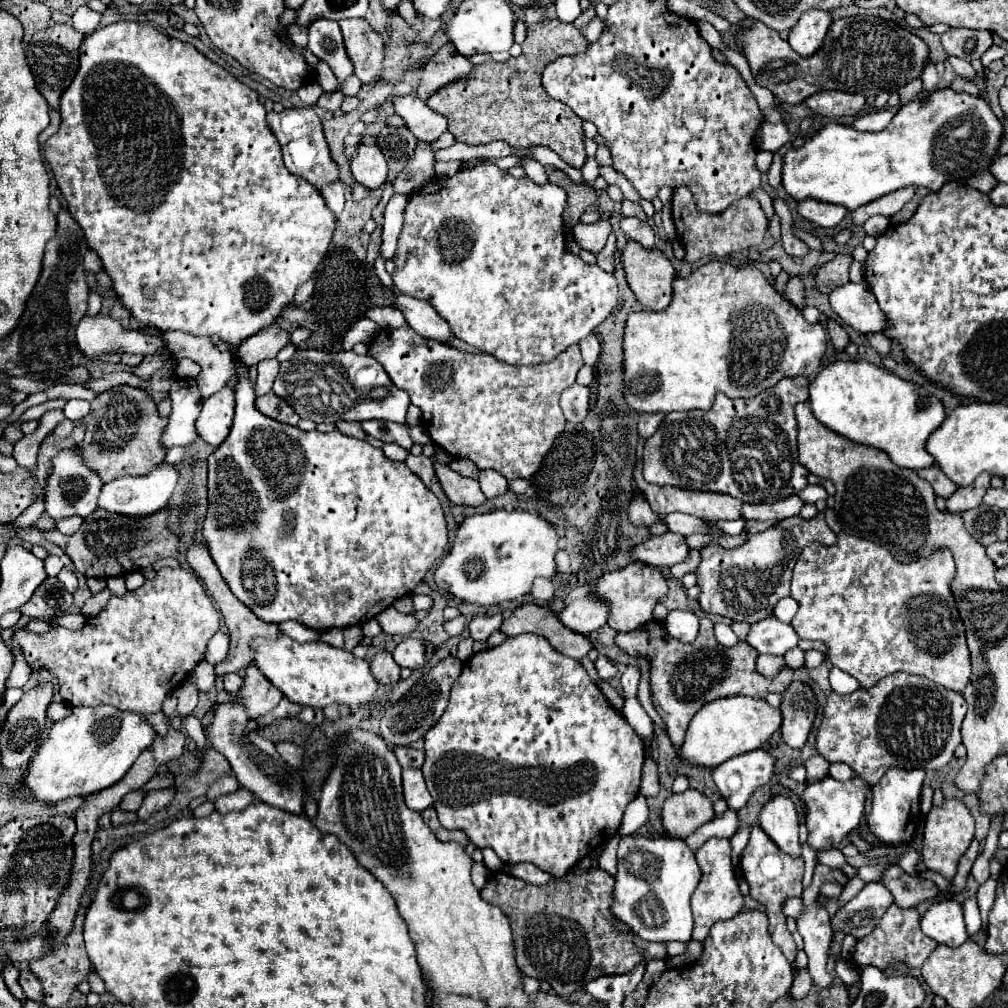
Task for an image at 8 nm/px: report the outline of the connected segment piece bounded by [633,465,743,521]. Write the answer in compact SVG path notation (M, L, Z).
M641 465L635 469L633 473L639 489L645 493L651 509L659 515L667 515L667 513L687 513L687 515L695 515L699 519L739 519L741 515L741 501L731 497L731 495L719 495L719 493L709 493L709 491L687 491L687 489L675 489L675 487L659 487L659 485L651 485L645 479L641 479Z

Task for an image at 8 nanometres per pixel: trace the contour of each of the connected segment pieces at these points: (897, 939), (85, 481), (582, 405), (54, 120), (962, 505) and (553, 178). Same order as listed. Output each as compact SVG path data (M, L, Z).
M891 905L885 915L879 919L879 923L875 925L875 929L857 941L855 945L855 953L851 963L857 969L863 969L867 965L873 965L881 971L885 971L887 967L901 963L907 969L919 969L925 959L931 955L931 951L937 947L937 943L933 939L929 939L927 935L923 935L923 931L919 929L919 911L917 909L901 909L899 905Z
M67 449L67 453L61 451L53 459L53 473L51 473L51 479L47 481L45 509L55 521L73 517L73 515L87 517L97 509L97 497L101 493L101 487L103 487L103 481L99 479L99 475L85 467L85 463L79 459L79 453L75 453L75 449Z
M579 383L571 385L561 393L559 405L569 423L581 423L589 413L589 387L583 387Z
M51 111L51 123L49 123L49 127L39 135L39 143L45 145L45 141L47 141L53 133L57 133L59 125L61 125L61 115L59 115L59 111Z
M981 473L969 487L959 487L949 499L947 499L947 511L951 513L963 513L969 509L975 509L981 505L985 491L989 489L989 473Z
M545 167L549 175L549 183L559 185L567 193L567 209L563 213L563 223L571 229L579 223L579 217L597 201L597 193L591 185L575 185L563 171L555 171L555 167Z

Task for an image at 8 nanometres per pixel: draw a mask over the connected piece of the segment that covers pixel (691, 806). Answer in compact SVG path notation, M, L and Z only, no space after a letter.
M687 789L685 793L665 799L661 811L661 825L671 837L685 839L713 817L713 803L703 793Z

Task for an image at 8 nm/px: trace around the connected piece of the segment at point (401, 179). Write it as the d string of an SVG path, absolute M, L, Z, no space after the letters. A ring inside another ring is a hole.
M417 143L415 157L405 165L405 169L395 179L393 187L397 193L415 193L434 179L435 152L429 149L427 143Z

